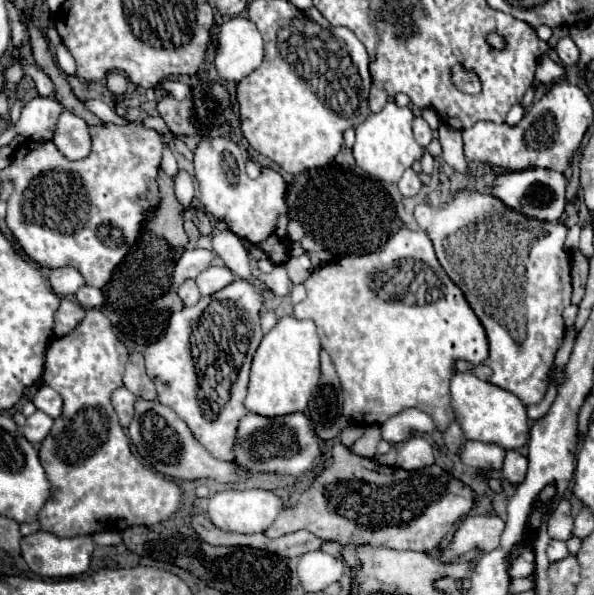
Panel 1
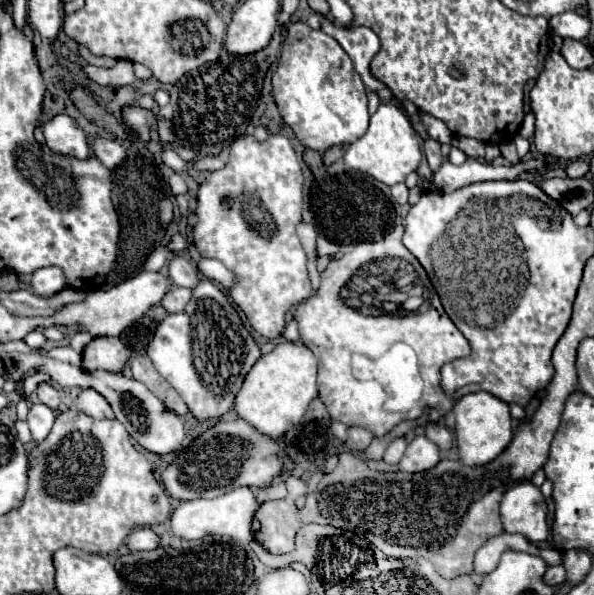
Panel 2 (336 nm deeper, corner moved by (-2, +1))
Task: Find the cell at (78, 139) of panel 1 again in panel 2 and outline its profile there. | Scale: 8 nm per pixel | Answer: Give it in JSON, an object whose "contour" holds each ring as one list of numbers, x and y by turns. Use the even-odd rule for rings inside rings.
{"contour":[[95,139,93,153,107,169,115,169,127,157,127,149,119,141,109,141,109,139]]}

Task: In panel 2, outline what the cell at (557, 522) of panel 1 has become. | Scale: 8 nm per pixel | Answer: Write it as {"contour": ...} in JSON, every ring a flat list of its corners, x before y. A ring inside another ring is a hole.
{"contour":[[517,483,501,501,501,523,507,533,521,533,533,543,547,539,547,503,533,483]]}

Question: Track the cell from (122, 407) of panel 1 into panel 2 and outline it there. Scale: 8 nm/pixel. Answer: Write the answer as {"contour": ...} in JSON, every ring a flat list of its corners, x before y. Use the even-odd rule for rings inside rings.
{"contour":[[85,389,75,397,73,409,81,411,93,419,113,419,113,411,111,411,111,407,107,407,107,401,103,399,103,395,99,395,97,391,91,391,91,389]]}

